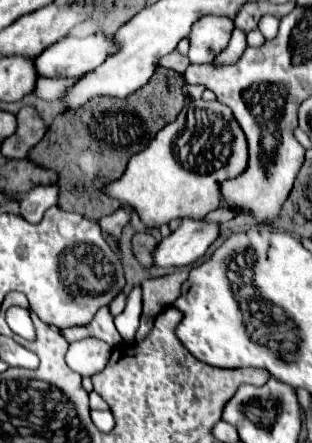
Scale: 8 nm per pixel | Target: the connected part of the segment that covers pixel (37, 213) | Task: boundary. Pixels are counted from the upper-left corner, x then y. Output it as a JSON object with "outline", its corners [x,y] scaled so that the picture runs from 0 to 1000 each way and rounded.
{"outline":[[[115,420],[64,447],[64,488],[96,506],[122,506],[141,479],[186,456],[186,420]]]}

